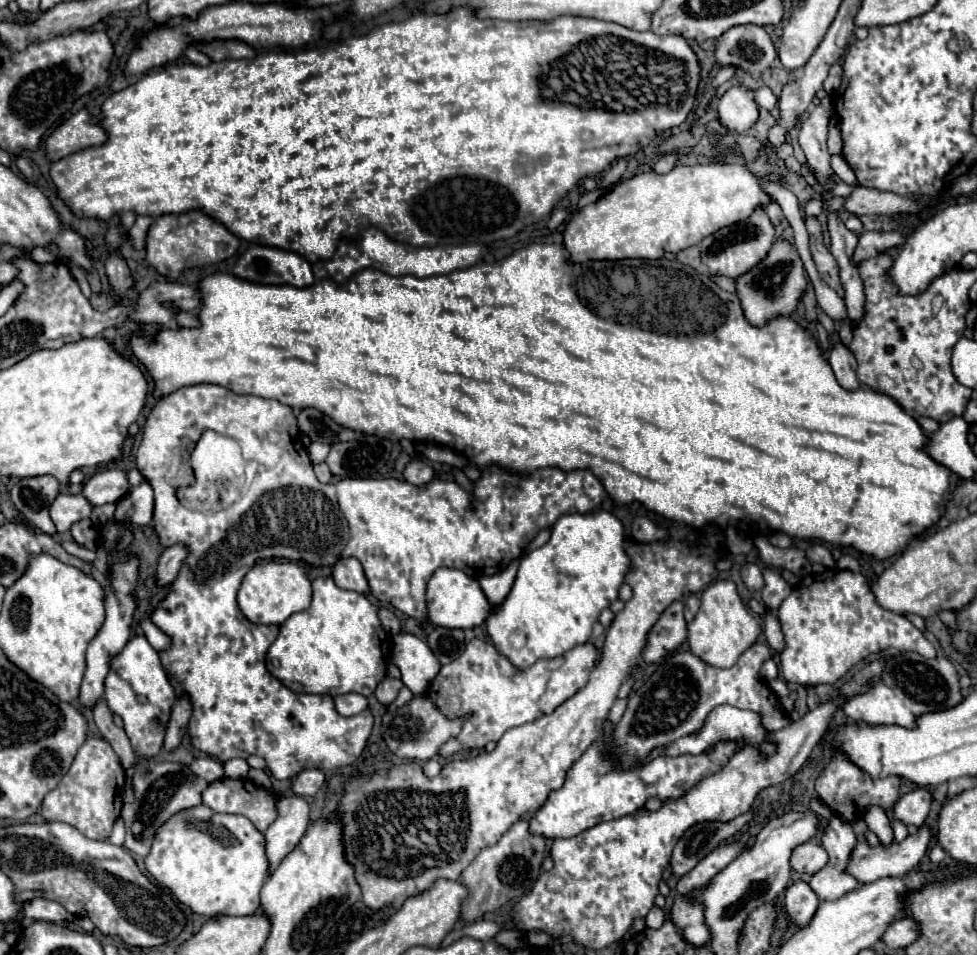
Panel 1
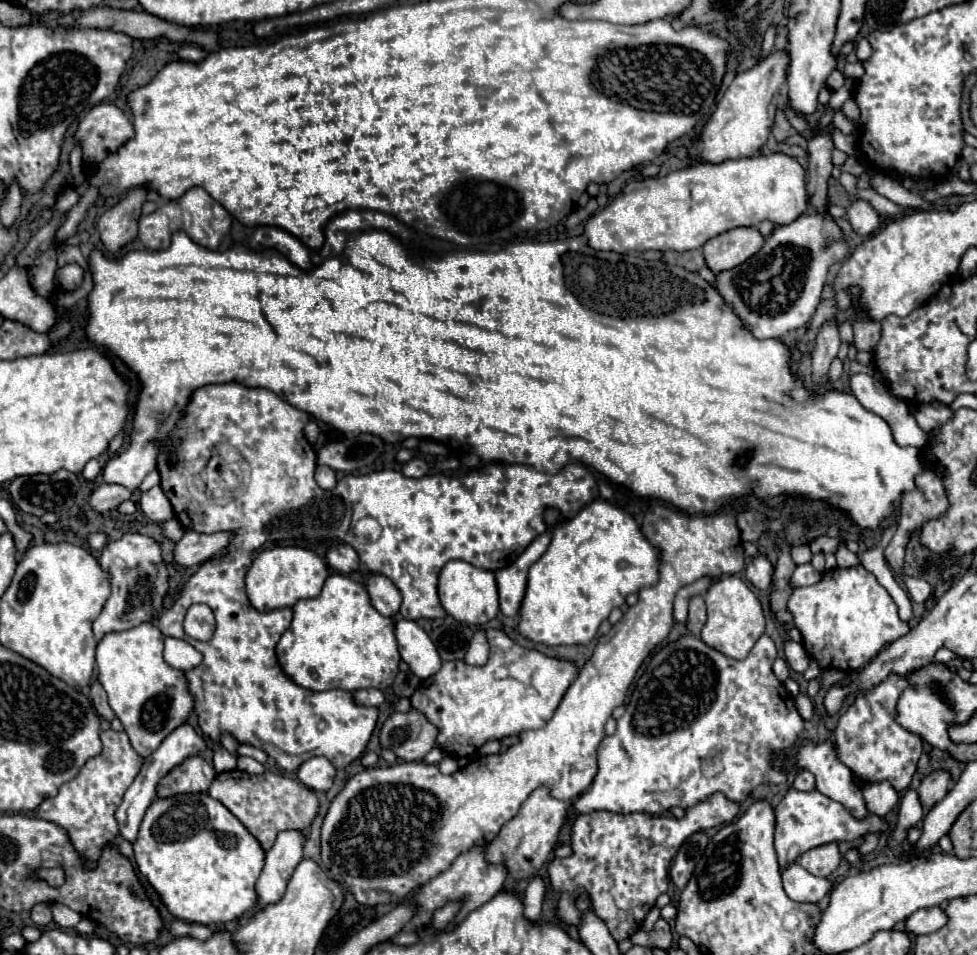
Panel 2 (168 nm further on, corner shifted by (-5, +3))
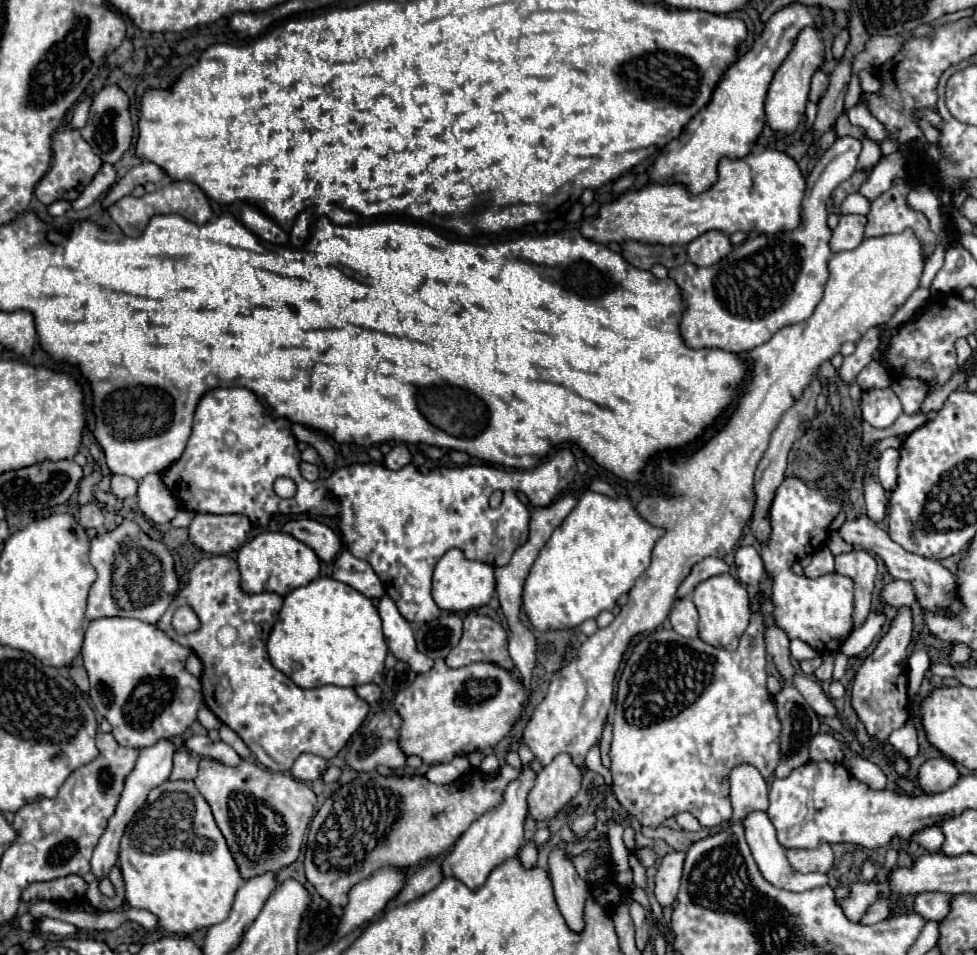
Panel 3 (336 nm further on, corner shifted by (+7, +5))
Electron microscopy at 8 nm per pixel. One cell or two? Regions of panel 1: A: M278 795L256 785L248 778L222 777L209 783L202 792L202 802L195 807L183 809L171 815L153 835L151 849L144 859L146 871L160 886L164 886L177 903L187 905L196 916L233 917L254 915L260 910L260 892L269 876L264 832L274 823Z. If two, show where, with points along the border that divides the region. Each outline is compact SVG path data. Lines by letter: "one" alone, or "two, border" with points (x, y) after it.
A: two, border (203, 804), (217, 812), (242, 814), (262, 834)

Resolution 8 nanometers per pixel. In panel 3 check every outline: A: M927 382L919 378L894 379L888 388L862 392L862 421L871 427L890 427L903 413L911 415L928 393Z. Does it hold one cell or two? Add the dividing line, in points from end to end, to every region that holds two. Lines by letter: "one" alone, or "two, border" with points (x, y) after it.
A: two, border (890, 386), (900, 401), (904, 412)

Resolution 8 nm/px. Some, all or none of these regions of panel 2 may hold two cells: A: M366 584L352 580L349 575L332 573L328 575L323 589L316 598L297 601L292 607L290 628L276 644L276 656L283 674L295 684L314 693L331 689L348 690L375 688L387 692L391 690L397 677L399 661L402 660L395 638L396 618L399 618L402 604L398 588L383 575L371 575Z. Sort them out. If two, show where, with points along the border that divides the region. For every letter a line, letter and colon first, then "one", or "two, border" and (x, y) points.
A: two, border (365, 584), (370, 603), (381, 614), (395, 619)

